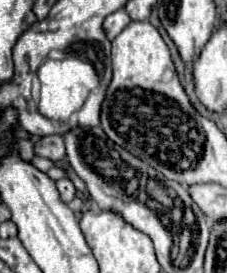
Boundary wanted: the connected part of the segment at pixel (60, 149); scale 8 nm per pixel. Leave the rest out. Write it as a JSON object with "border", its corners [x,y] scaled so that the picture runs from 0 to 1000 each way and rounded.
{"border":[[[207,495],[207,502],[189,502],[172,524],[154,524],[154,560],[172,575],[225,582],[233,597],[269,597],[295,575],[295,553],[286,553],[269,495]]]}

